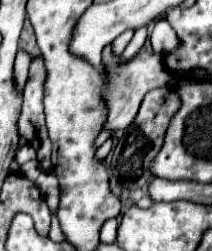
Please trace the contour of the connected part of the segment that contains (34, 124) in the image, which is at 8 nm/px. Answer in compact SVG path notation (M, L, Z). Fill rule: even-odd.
M36 56L30 62L28 80L24 86L24 108L20 116L20 138L24 138L38 154L40 168L50 170L50 138L44 124L44 84L46 84L46 66L44 58Z

